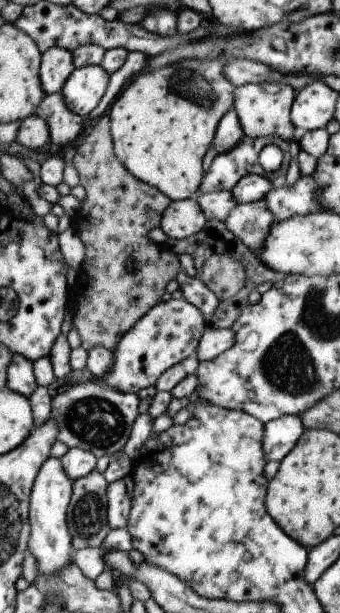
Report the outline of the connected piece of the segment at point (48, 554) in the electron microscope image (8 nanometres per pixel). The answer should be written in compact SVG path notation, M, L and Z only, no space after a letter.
M48 456L42 463L34 478L29 493L29 538L27 549L36 560L38 574L46 577L54 572L60 575L60 571L68 562L72 562L73 547L70 545L65 513L71 496L71 481L62 469L58 458Z

